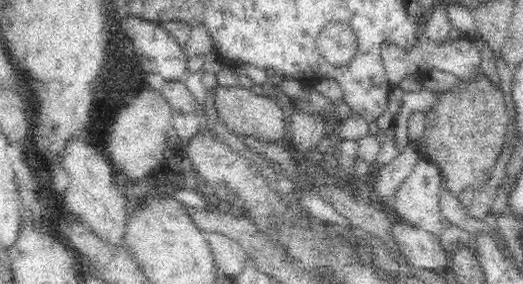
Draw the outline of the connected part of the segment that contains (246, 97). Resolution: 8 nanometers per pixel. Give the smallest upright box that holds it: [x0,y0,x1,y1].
[208,85,286,143]

